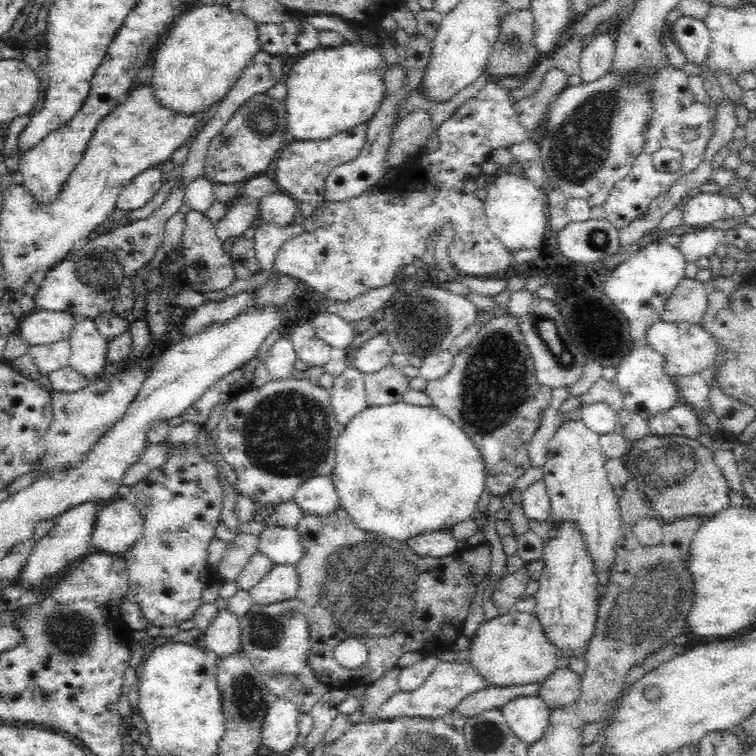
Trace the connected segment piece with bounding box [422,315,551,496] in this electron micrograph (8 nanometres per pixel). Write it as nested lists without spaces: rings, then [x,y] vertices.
[[[511,315],[492,318],[472,342],[453,358],[446,376],[427,381],[422,392],[432,407],[450,417],[462,431],[470,435],[478,447],[486,467],[486,489],[495,496],[508,496],[516,489],[516,482],[532,466],[528,452],[529,442],[538,428],[541,412],[551,398],[551,389],[540,386],[535,377],[534,363],[522,339],[519,319]]]

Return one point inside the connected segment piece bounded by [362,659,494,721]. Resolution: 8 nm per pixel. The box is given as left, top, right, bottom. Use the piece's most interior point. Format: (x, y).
(449, 682)

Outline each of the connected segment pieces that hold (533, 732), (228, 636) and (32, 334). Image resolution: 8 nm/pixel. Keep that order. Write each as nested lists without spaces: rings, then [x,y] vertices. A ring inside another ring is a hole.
[[[518,695],[508,699],[501,709],[514,733],[530,745],[548,728],[552,711],[539,695]]]
[[[219,611],[218,618],[204,634],[206,648],[214,650],[219,659],[230,658],[243,650],[241,630],[231,611]]]
[[[37,309],[22,320],[18,331],[30,346],[68,341],[76,319],[77,316],[64,311]]]

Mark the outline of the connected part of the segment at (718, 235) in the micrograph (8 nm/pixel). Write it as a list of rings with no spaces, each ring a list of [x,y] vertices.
[[[703,226],[696,228],[694,232],[683,234],[677,246],[686,255],[687,262],[696,262],[700,256],[710,257],[714,250],[724,242],[724,228]]]

